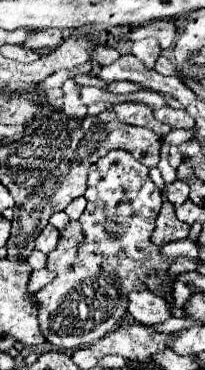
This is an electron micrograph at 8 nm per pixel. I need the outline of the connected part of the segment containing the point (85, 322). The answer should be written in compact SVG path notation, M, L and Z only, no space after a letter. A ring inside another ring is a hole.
M111 150L107 156L103 156L99 162L91 166L87 192L83 196L87 198L85 212L81 214L81 218L67 222L65 230L61 232L57 248L49 252L47 266L55 270L57 276L43 290L39 290L35 298L39 304L41 332L45 334L47 342L59 350L75 350L81 346L89 346L95 340L113 332L119 324L123 324L123 318L127 314L127 292L149 290L165 300L173 296L171 286L169 288L165 286L165 276L173 260L167 260L161 254L163 246L151 240L151 234L155 230L155 220L161 208L161 190L149 178L147 166L139 164L129 152ZM137 266L139 268L143 266L141 274L135 272Z

